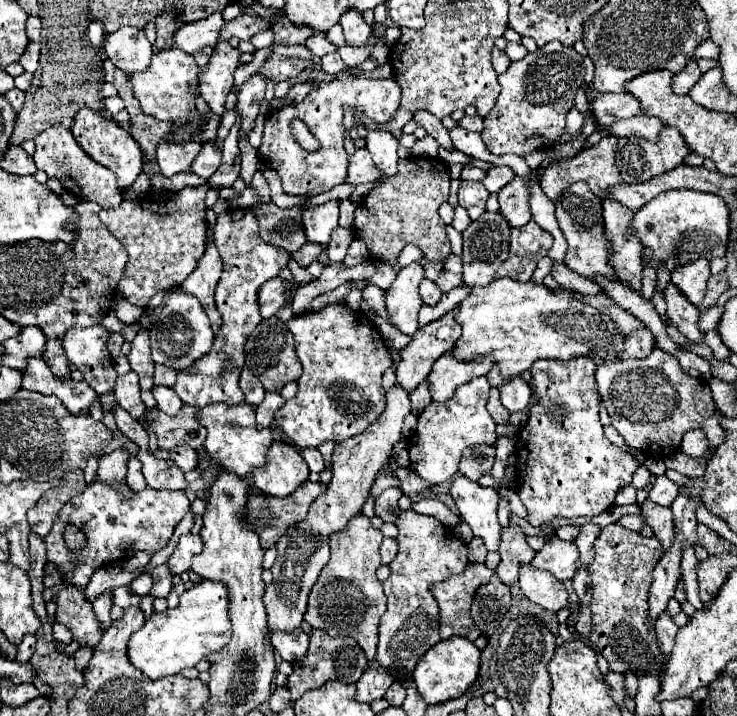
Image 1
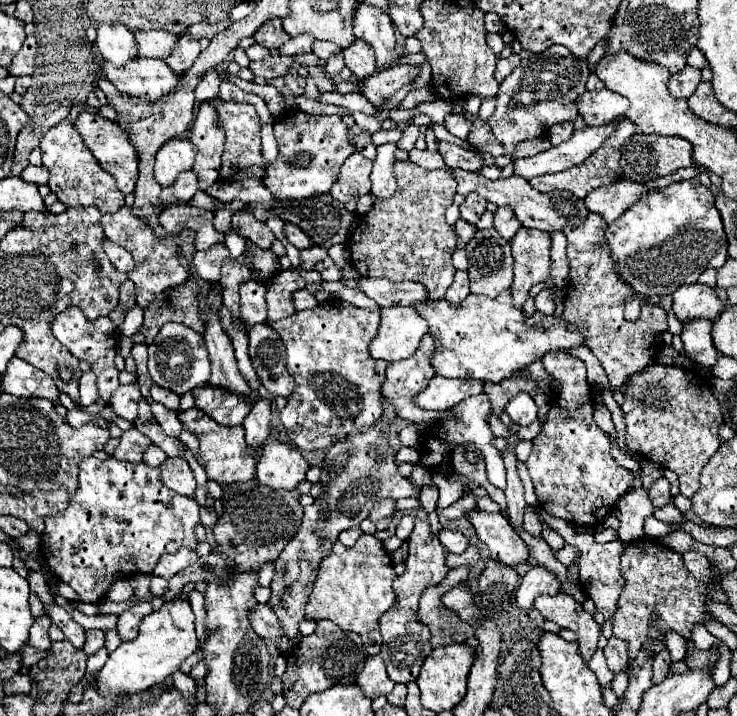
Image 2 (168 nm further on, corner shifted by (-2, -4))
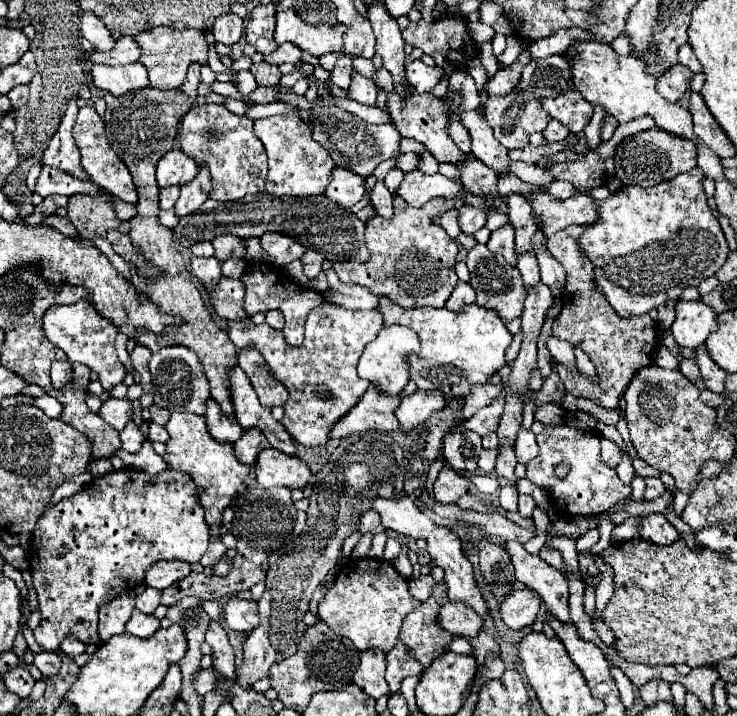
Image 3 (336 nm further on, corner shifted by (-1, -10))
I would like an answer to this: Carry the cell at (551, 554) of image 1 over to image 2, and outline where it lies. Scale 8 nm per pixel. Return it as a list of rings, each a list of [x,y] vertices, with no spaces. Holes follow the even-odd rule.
[[[536,564],[524,574],[516,590],[516,606],[522,610],[528,610],[528,608],[534,608],[534,598],[542,594],[554,596],[558,592],[560,592],[558,578],[552,572],[548,572],[544,566]]]

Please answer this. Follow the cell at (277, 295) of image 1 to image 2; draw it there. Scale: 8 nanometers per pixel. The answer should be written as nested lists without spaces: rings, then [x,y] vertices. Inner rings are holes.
[[[254,280],[242,282],[240,288],[240,320],[250,328],[266,322],[266,286]]]

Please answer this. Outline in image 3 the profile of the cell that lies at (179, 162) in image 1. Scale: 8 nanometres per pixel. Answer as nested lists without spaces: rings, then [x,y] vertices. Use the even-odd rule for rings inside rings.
[[[175,148],[167,152],[157,164],[157,184],[159,188],[167,188],[173,184],[185,184],[197,174],[197,164],[183,150]]]

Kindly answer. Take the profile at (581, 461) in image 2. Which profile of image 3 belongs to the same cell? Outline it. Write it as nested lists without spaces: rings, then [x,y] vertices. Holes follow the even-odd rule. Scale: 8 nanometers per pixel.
[[[568,425],[549,426],[543,434],[537,436],[539,456],[527,464],[527,478],[541,486],[543,492],[549,494],[551,504],[559,518],[577,518],[577,516],[597,516],[609,510],[619,498],[627,498],[631,494],[629,486],[623,486],[617,472],[607,468],[599,460],[599,436],[593,430],[579,430]],[[567,462],[569,472],[565,478],[555,474],[555,468]]]

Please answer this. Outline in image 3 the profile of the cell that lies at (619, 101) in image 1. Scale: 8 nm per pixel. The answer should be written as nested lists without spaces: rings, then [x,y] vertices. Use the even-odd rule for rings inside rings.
[[[569,90],[557,98],[543,98],[543,108],[575,134],[581,132],[593,116],[593,106],[575,90]]]

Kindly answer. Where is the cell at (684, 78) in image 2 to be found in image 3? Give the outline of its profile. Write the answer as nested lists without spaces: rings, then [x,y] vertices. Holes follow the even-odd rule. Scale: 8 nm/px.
[[[675,64],[663,76],[659,76],[657,90],[665,100],[679,102],[689,92],[691,78],[693,78],[693,72],[689,68],[681,66],[681,64]]]

